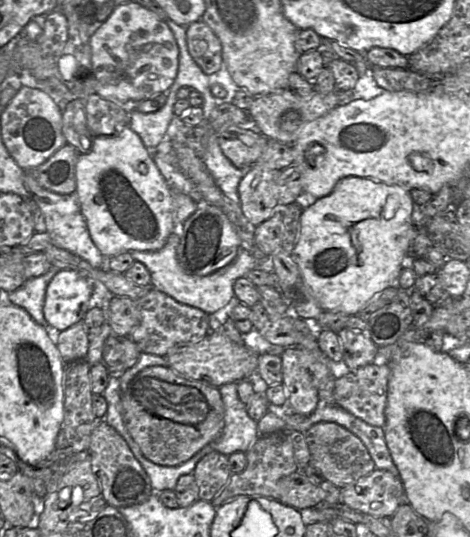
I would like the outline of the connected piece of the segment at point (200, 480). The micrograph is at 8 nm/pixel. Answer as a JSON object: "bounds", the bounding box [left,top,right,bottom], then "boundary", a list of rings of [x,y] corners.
{"bounds":[192,451,232,501],"boundary":[[[218,451],[203,456],[192,472],[198,487],[199,499],[211,501],[232,474],[228,457]]]}

